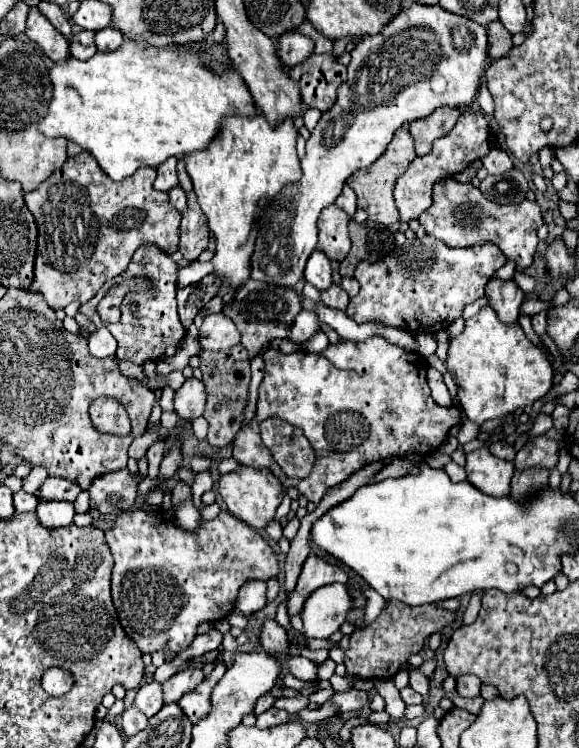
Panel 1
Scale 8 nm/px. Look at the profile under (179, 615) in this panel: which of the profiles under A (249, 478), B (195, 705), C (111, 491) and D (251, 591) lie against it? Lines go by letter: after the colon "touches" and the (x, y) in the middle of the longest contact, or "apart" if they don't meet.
A: touches (242, 521)
B: apart
C: touches (123, 512)
D: touches (242, 585)

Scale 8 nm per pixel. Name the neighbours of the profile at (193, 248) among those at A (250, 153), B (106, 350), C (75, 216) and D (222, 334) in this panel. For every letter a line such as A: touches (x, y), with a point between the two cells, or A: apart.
A: touches (197, 200)
B: apart
C: touches (179, 232)
D: apart

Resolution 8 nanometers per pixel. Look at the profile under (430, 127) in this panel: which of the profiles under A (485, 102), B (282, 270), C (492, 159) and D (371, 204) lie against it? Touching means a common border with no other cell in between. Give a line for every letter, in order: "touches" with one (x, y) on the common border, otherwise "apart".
A: apart
B: touches (434, 111)
C: apart
D: touches (412, 142)

